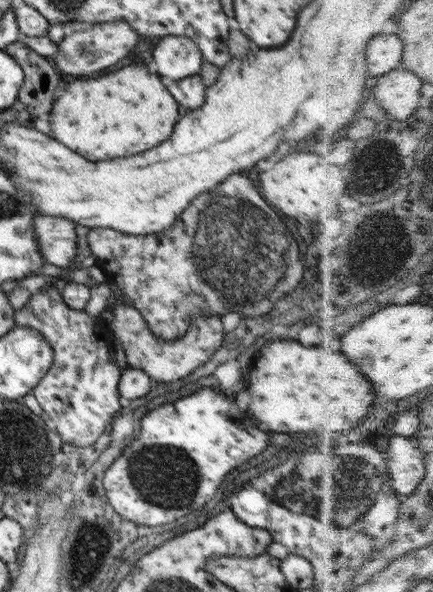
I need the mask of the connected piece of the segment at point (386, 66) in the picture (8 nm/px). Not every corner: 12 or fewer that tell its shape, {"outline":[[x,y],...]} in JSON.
{"outline":[[399,34],[377,35],[369,46],[375,78],[404,67]]}

